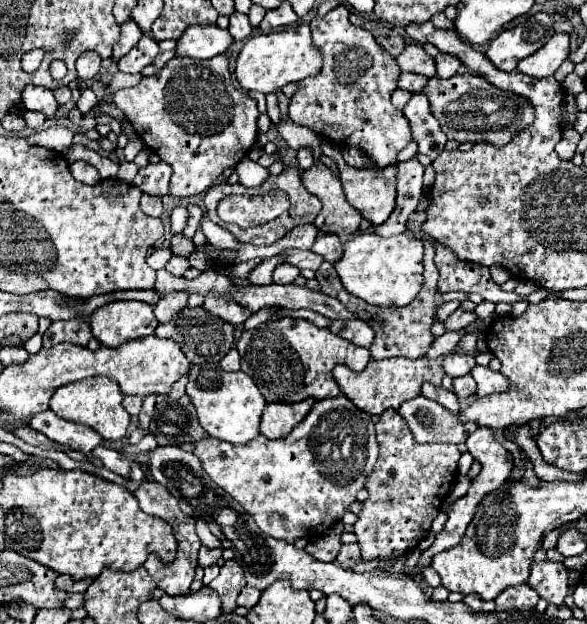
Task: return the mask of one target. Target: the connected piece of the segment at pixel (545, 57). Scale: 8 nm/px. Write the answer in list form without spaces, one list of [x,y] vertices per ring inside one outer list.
[[[555,33],[537,53],[517,65],[517,71],[531,77],[551,77],[569,55],[567,33]]]

